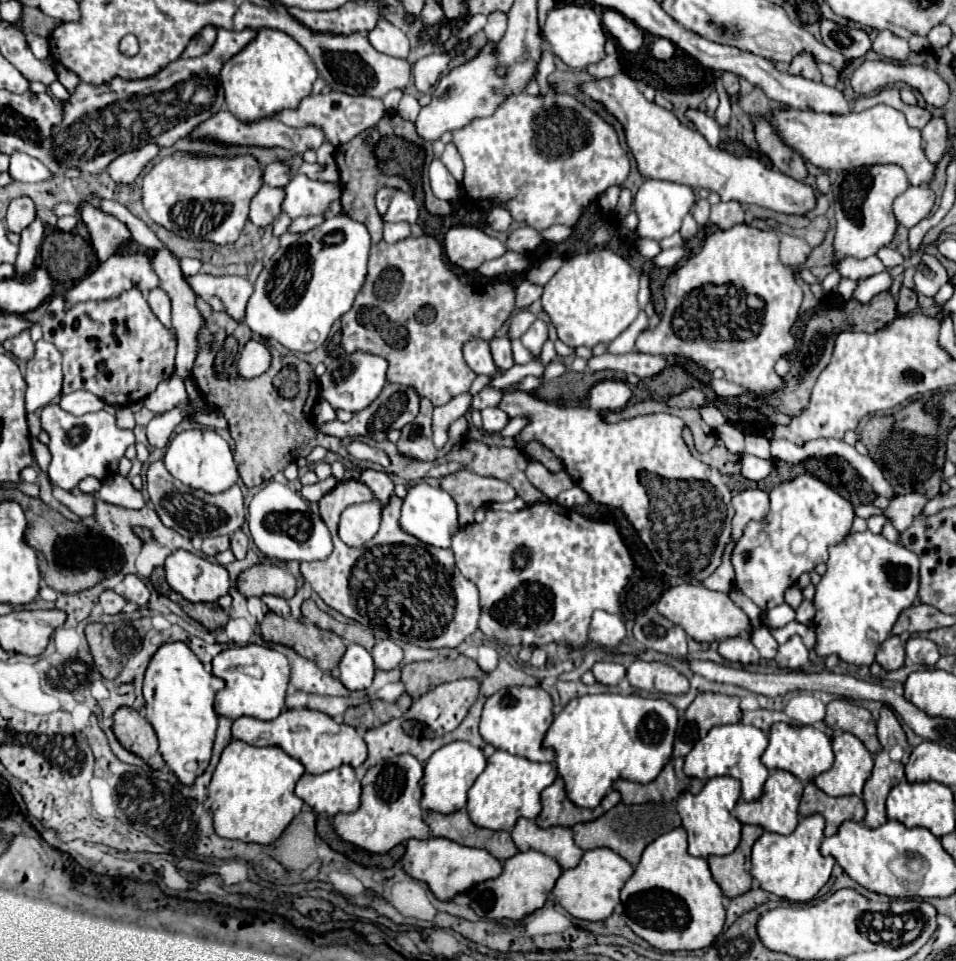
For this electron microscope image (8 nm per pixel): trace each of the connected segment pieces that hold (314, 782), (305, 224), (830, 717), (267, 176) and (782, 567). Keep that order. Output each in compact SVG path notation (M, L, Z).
M342 765L338 769L332 769L322 775L310 775L304 773L300 781L296 783L296 795L308 803L316 813L324 813L328 817L334 817L338 813L354 813L360 807L360 781L350 765Z
M298 217L298 219L294 219L294 221L290 223L288 231L290 231L290 233L306 233L306 231L310 231L312 227L316 227L316 225L322 223L322 221L324 221L322 217Z
M846 699L830 701L826 705L824 723L834 731L848 731L856 735L872 755L876 755L882 749L876 737L876 721L864 707L858 707Z
M274 161L264 167L264 183L270 187L286 187L286 183L290 181L290 173L290 165L286 165L284 161Z
M804 473L790 481L782 481L770 491L770 509L762 523L750 521L742 539L738 539L732 551L732 565L736 571L736 587L750 597L762 611L768 611L780 603L784 603L784 591L796 585L802 573L812 571L818 563L826 563L828 547L840 543L844 535L850 531L854 521L854 507L844 497L840 497L834 489L830 489L820 479Z

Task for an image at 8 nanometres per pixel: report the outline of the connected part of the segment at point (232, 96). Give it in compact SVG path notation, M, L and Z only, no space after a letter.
M258 29L256 37L240 51L236 53L232 59L228 59L222 67L222 85L224 85L224 93L226 93L226 105L228 111L244 121L254 121L254 119L262 119L262 117L270 117L280 109L294 109L298 107L298 103L308 97L312 93L312 83L316 81L318 73L316 67L312 63L312 59L306 55L304 47L294 41L290 35L286 35L284 31L278 29Z

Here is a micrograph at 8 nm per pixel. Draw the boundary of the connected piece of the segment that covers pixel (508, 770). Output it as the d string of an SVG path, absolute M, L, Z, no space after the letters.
M496 751L490 759L482 775L474 781L468 791L468 815L474 825L486 827L492 831L512 829L520 817L536 819L542 811L540 793L554 783L558 777L556 769L550 763L536 763L518 755L510 755L508 751Z

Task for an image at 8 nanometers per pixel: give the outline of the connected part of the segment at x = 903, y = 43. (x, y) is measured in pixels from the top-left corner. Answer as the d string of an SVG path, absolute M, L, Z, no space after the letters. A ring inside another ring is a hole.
M880 31L878 37L872 43L872 49L884 57L884 59L894 59L898 63L906 63L910 57L910 49L908 49L908 41L896 37L890 31Z

